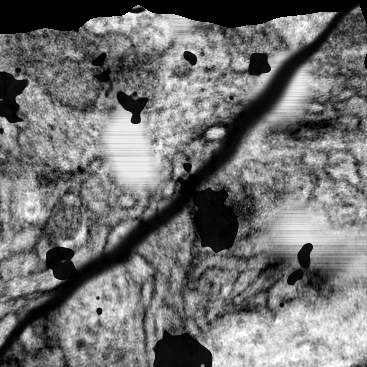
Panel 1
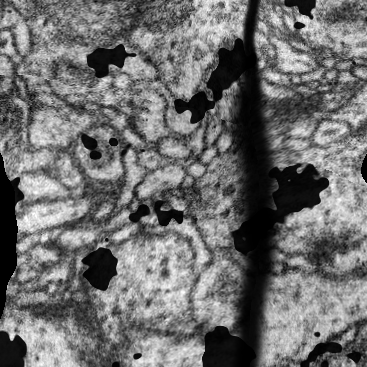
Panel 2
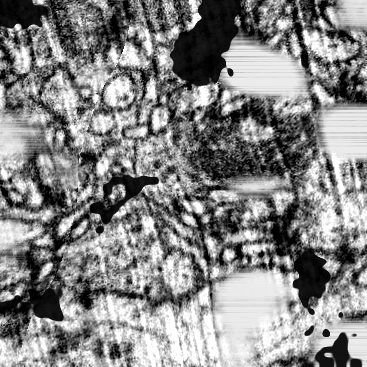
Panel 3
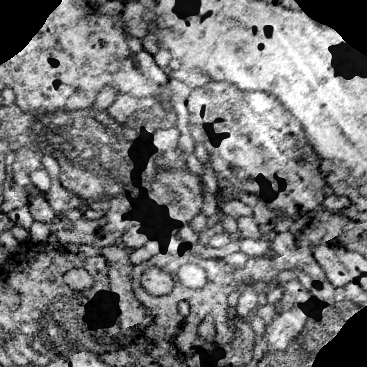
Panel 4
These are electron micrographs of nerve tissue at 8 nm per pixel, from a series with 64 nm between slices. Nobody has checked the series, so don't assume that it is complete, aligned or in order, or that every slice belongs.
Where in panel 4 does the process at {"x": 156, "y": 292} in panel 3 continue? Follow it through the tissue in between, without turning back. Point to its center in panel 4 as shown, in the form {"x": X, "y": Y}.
{"x": 263, "y": 150}

